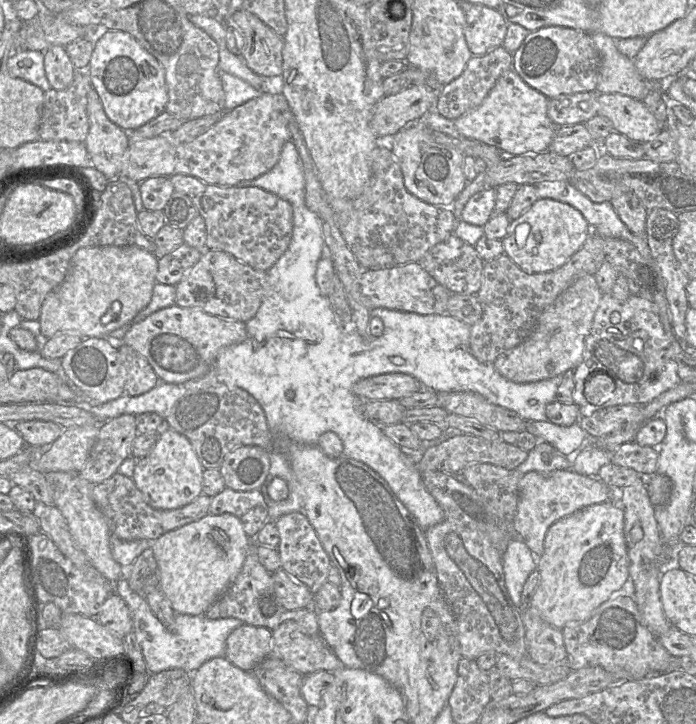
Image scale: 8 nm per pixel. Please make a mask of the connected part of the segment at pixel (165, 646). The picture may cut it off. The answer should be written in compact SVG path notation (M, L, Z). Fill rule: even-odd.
M111 535L112 556L121 565L121 579L114 584L114 592L125 601L130 609L133 632L141 647L147 672L156 674L165 670L183 669L194 673L208 660L223 657L227 637L244 623L237 618L209 619L204 614L197 616L176 614L173 624L164 626L153 614L145 598L134 592L128 584L134 561L144 550L151 547L151 542L153 541L123 541L115 535Z

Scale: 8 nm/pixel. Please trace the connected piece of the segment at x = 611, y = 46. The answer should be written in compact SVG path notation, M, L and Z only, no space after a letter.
M596 32L591 38L601 58L596 91L600 94L619 93L642 101L649 83L639 75L633 59L618 51L612 37Z

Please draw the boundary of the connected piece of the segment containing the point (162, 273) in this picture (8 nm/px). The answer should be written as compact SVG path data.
M183 243L177 249L158 259L156 282L176 286L199 261L203 250Z

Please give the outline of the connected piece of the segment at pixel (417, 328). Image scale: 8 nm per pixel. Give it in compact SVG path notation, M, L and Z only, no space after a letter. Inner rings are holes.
M287 141L282 147L281 153L280 153L280 158L276 165L269 170L268 172L262 174L261 176L253 179L253 180L247 180L247 181L242 181L240 182L242 184L247 184L247 186L250 185L250 187L259 187L262 188L268 192L271 192L278 197L288 201L293 209L293 231L292 231L292 237L291 241L289 243L289 246L287 250L282 254L282 256L276 261L276 263L266 271L267 273L267 295L265 296L264 300L262 301L257 313L253 318L245 322L246 324L246 330L247 330L247 339L244 340L243 342L228 346L223 348L218 355L216 356L210 370L202 377L196 378L193 380L189 380L187 382L181 383L181 384L171 384L171 383L165 383L160 381L159 384L150 390L149 392L140 395L140 396L129 396L127 394L122 395L121 397L109 401L104 404L96 404L89 402L89 405L86 407L88 410L97 418L99 423L103 423L105 421L108 421L110 419L117 418L121 415L125 414L130 414L134 416L138 416L144 413L156 413L160 415L162 418L166 419L167 416L169 415L171 409L173 406L176 404L178 400L183 398L185 395L197 392L202 389L206 389L209 387L214 387L217 385L226 385L228 387L237 387L240 389L245 390L248 392L260 405L262 408L265 416L266 416L266 421L268 428L270 430L270 434L272 437L272 447L273 447L273 441L274 441L274 448L276 448L278 451L280 451L282 443L279 442L282 441L283 443L288 440L288 444L291 444L291 438L294 442L294 444L303 444L303 445L316 445L318 438L325 432L334 432L339 439L341 440L343 444L343 453L340 456L345 456L348 458L352 458L354 460L360 461L364 464L366 464L368 467L370 467L372 470L374 470L377 474L379 474L389 485L389 487L392 489L394 494L398 497L398 499L403 503L403 505L408 509L408 511L412 514L414 517L415 521L419 525L419 527L422 529L422 531L426 531L428 528L440 523L441 521L444 520L444 512L442 508L439 506L439 504L436 502L436 500L433 498L433 496L428 492L426 489L422 479L421 479L421 473L419 472L416 464L414 463L413 459L411 456L407 455L398 445L396 445L394 442L392 442L389 438L387 438L382 429L380 427L377 427L373 423L371 423L363 413L363 403L367 401L363 401L356 397L353 392L352 392L352 387L353 385L365 378L369 378L372 376L377 376L380 374L390 374L390 373L404 373L404 374L409 374L413 376L415 379L417 379L420 384L422 385L422 389L430 389L433 390L437 393L450 393L450 392L474 392L477 393L481 396L483 396L487 401L489 401L492 404L504 407L506 409L514 411L516 414L518 414L522 419L526 421L547 421L547 415L546 415L546 406L550 404L551 402L555 401L555 394L556 391L561 384L562 381L562 376L555 376L550 379L546 380L540 380L537 382L530 382L530 383L515 383L512 382L506 378L504 378L502 375L500 375L497 370L494 367L493 363L481 363L479 362L471 353L471 348L470 348L470 330L471 326L465 324L464 322L454 318L453 316L450 316L449 314L416 314L416 313L411 313L411 312L403 312L399 310L392 310L392 309L387 309L387 308L375 308L370 310L370 315L375 315L375 317L379 317L384 324L384 331L381 336L376 337L376 338L363 338L361 337L357 331L353 328L352 324L343 324L334 314L332 307L329 303L329 300L326 296L322 295L320 292L320 289L317 286L316 279L315 279L315 273L317 269L317 263L321 257L326 255L325 251L325 242L322 234L322 226L321 222L313 211L311 211L306 203L305 203L305 179L304 179L304 170L303 170L303 164L301 161L301 158L299 156L299 153L297 151L296 146L292 141ZM288 391L294 392L294 397L292 400L288 400L286 398L286 393Z

